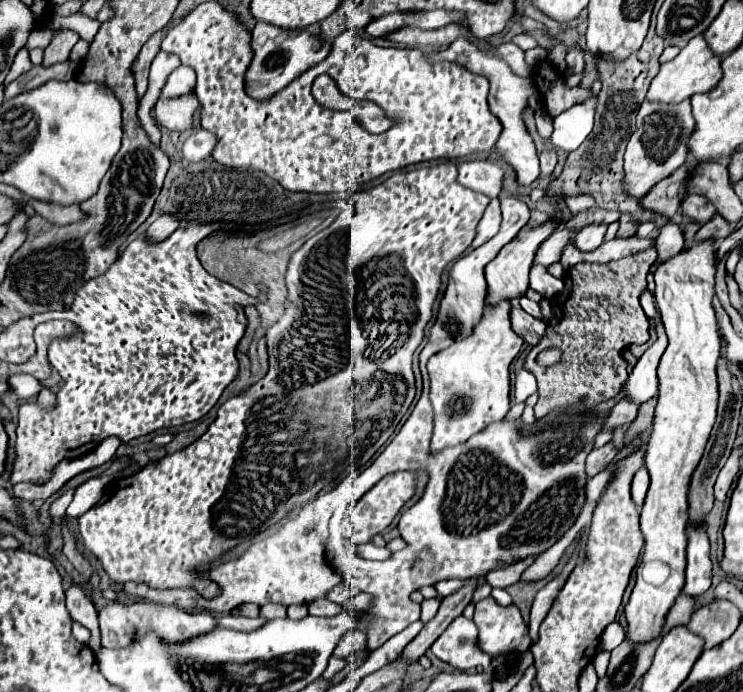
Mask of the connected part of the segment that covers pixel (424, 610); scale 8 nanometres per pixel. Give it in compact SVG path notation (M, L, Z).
M423 600L423 604L421 604L421 622L423 622L423 626L437 614L437 608L439 608L439 600Z

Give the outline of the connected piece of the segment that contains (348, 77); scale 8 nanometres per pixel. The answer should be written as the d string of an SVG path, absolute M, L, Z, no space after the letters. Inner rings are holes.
M203 2L191 14L183 18L181 24L173 26L163 44L163 52L177 54L181 64L189 66L197 74L195 96L201 108L201 126L211 130L217 136L217 146L213 158L227 168L255 168L277 180L281 186L291 192L349 192L353 186L373 180L385 172L399 170L409 164L437 160L437 158L461 158L477 152L487 152L495 146L501 134L501 122L489 112L487 92L489 80L485 76L473 74L455 62L427 62L423 52L417 48L381 48L371 40L365 40L355 34L355 30L345 30L333 42L333 52L315 68L301 74L291 86L285 88L279 96L273 96L267 102L253 100L245 92L245 70L253 58L251 50L251 32L239 20L237 14L227 12L219 2ZM319 74L329 74L339 91L354 100L369 100L387 110L387 117L396 119L393 128L383 134L367 132L349 112L337 112L323 108L311 94L313 80ZM319 134L329 134L335 142L327 150L313 148L313 138Z

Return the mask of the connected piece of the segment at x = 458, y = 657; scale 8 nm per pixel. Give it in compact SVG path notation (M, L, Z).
M459 616L449 628L433 642L433 654L457 670L485 668L491 664L491 656L477 648L477 626L473 620Z

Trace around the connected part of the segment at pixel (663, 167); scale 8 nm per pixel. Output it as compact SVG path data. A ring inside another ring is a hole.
M645 100L637 114L637 130L631 134L625 152L625 188L635 198L645 196L659 180L673 174L681 164L685 164L689 148L687 140L693 134L693 114L691 102L663 104Z

